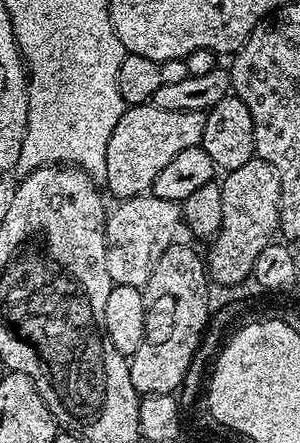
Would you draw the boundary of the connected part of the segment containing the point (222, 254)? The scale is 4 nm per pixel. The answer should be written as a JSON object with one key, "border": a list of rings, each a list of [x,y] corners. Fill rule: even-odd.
{"border":[[[253,156],[242,168],[227,171],[220,182],[222,192],[222,222],[220,231],[211,239],[212,246],[206,253],[206,269],[213,283],[224,287],[239,287],[239,282],[249,281],[255,268],[255,260],[269,243],[277,237],[280,224],[280,185],[278,176],[270,164]]]}

